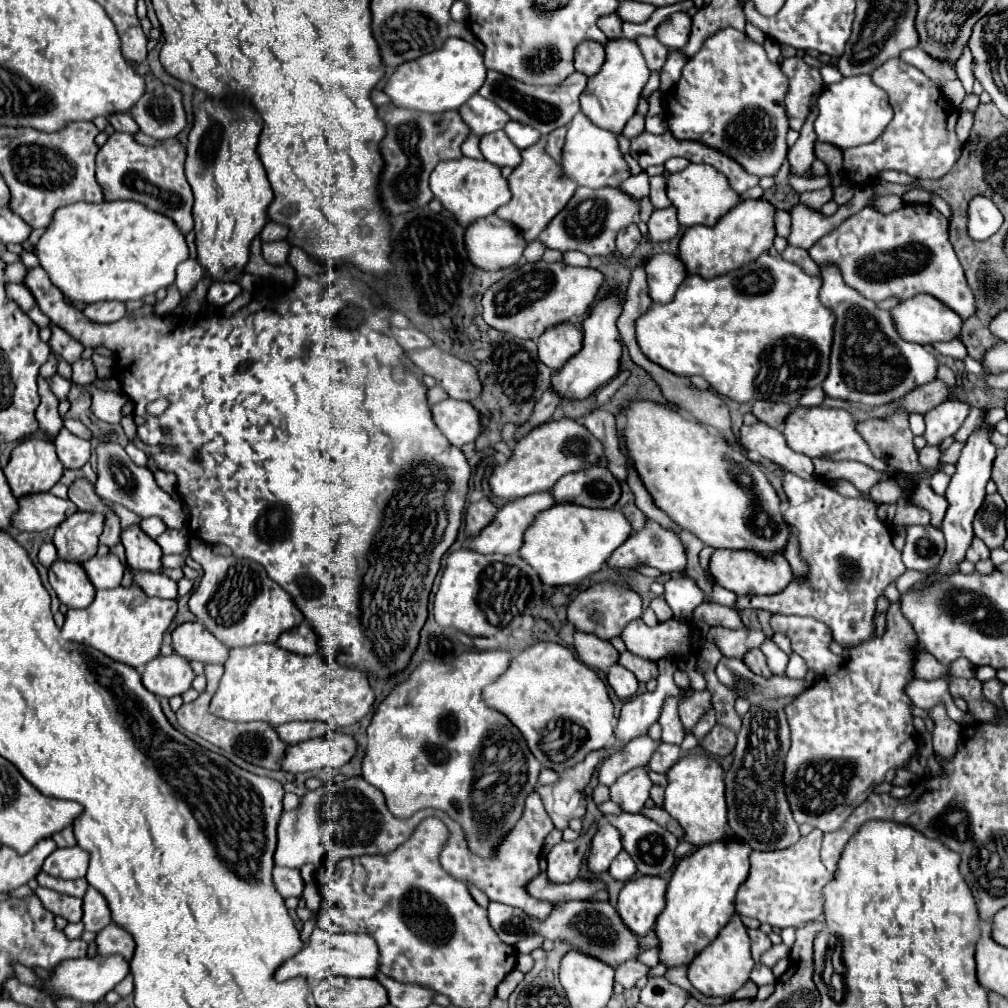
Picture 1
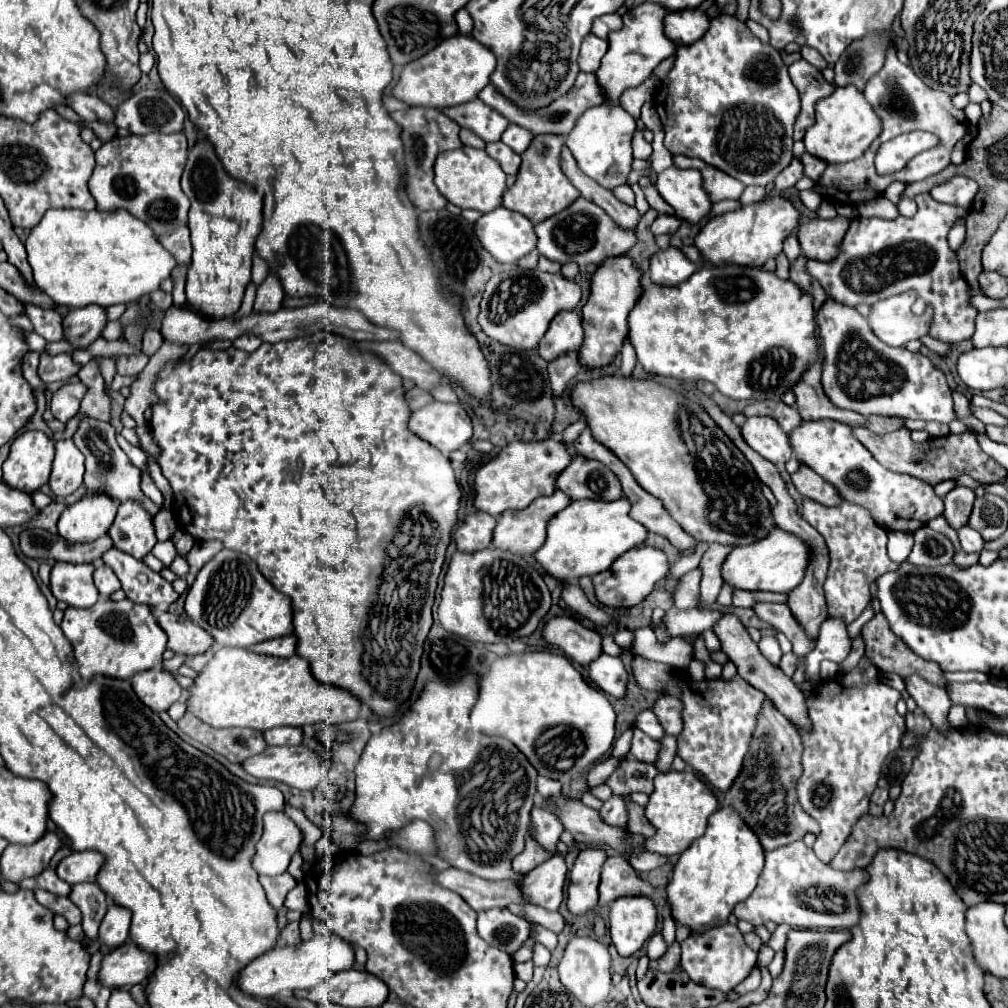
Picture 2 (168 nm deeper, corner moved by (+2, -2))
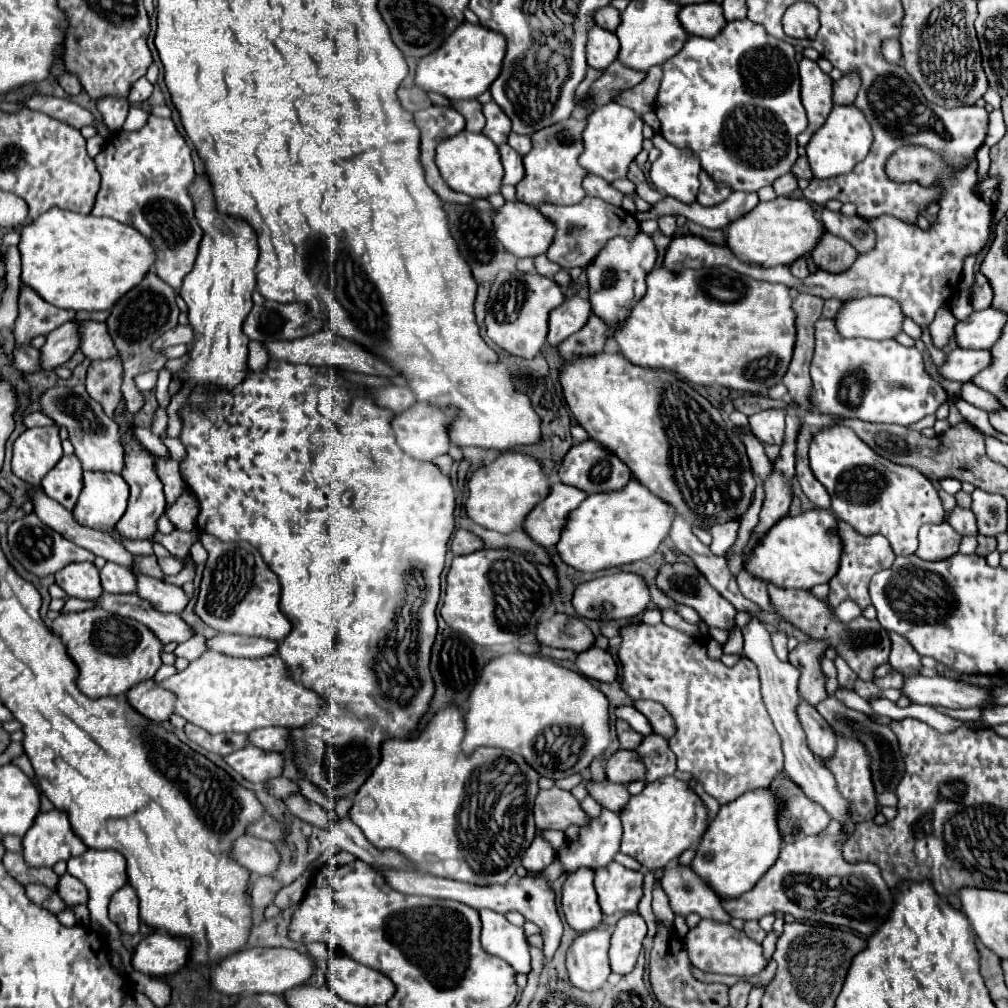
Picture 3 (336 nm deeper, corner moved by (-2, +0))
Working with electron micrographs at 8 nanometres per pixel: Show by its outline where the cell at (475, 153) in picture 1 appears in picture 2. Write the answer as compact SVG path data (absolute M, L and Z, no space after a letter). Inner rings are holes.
M462 128L462 130L460 130L460 140L462 140L462 144L464 144L464 146L472 146L472 148L484 148L482 138L478 138L478 136L476 136L472 130Z

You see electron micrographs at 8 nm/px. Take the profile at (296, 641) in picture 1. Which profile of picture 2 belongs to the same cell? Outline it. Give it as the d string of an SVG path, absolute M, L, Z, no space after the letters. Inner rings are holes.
M282 636L282 638L274 638L274 640L266 640L266 642L258 642L258 644L254 644L254 646L248 648L248 650L256 652L256 654L266 654L266 656L284 656L284 658L288 658L288 656L294 654L294 648L296 648L296 638L294 638L294 636Z

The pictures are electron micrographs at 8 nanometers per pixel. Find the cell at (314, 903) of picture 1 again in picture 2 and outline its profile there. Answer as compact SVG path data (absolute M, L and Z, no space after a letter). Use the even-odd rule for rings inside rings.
M316 934L312 940L302 942L298 946L288 948L272 948L262 956L248 962L236 976L236 986L254 996L254 998L272 998L284 990L304 990L312 988L320 982L326 982L332 974L340 970L348 970L354 964L354 950L340 936L320 936Z

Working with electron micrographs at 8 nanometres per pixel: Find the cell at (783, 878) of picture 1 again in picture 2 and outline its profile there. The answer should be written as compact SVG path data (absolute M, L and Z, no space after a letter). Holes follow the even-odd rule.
M792 842L786 846L780 846L772 852L766 852L766 866L760 874L758 886L754 892L738 902L734 906L734 916L738 920L746 920L754 926L766 924L768 920L774 920L776 924L790 924L792 928L806 928L806 930L818 930L818 928L852 928L858 924L860 918L860 906L856 890L868 882L866 870L834 870L832 866L818 860L812 848L808 848L804 842ZM810 896L816 896L824 902L824 910L810 908L804 900Z

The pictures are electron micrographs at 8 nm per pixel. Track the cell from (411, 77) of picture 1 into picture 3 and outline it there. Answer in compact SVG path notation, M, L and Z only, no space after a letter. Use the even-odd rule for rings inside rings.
M464 22L444 40L444 44L436 52L424 56L418 62L414 86L426 92L442 94L450 100L472 100L482 92L486 92L490 84L498 78L504 54L506 54L506 40L502 34L490 32L480 24Z

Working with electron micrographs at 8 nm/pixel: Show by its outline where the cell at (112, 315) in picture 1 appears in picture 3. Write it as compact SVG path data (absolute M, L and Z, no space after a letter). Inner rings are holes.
M64 322L62 326L54 328L46 336L46 344L40 348L42 352L42 368L54 370L62 366L72 354L80 348L80 324L78 322Z

